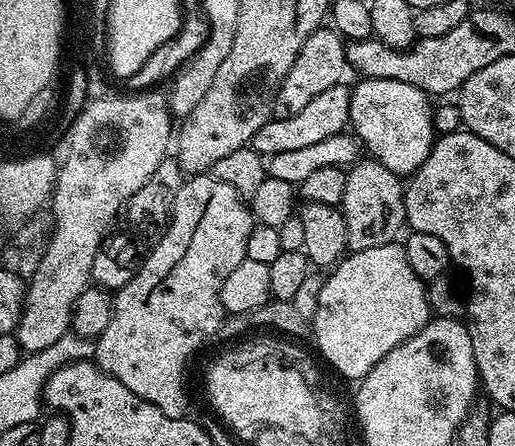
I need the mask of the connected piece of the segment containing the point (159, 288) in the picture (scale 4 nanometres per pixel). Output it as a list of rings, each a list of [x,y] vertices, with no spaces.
[[[211,175],[189,176],[174,199],[172,222],[167,231],[149,248],[152,249],[149,253],[147,250],[137,273],[115,290],[110,323],[106,323],[106,331],[94,341],[94,364],[106,375],[118,379],[122,387],[130,387],[134,395],[157,405],[166,415],[185,416],[189,411],[184,368],[207,337],[219,334],[220,322],[226,317],[220,302],[222,283],[244,261],[246,239],[250,239],[253,224],[251,208],[230,183],[222,183]]]

